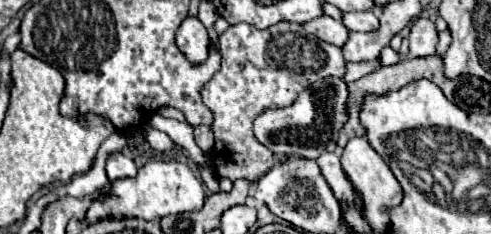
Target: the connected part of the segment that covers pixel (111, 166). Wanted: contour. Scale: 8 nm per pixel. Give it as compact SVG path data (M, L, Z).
M114 152L106 160L106 174L110 180L118 178L132 178L136 174L136 164L132 158L126 158L122 152Z

